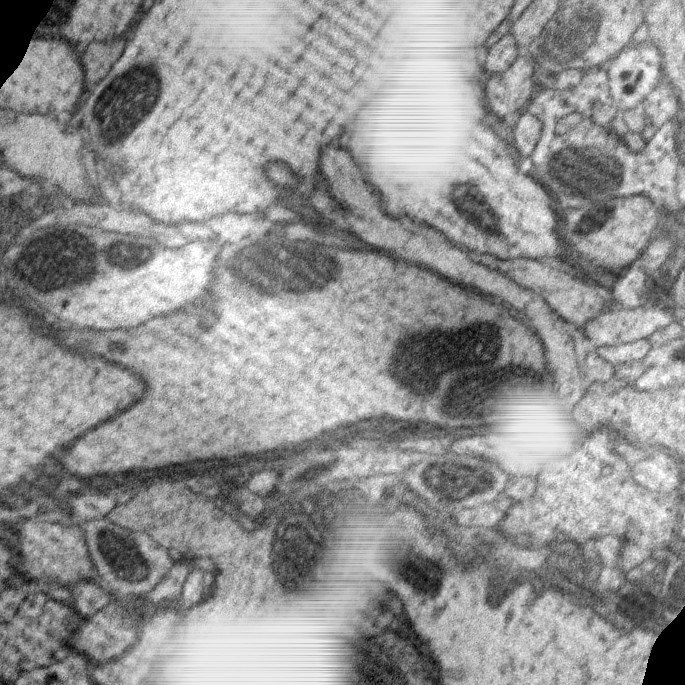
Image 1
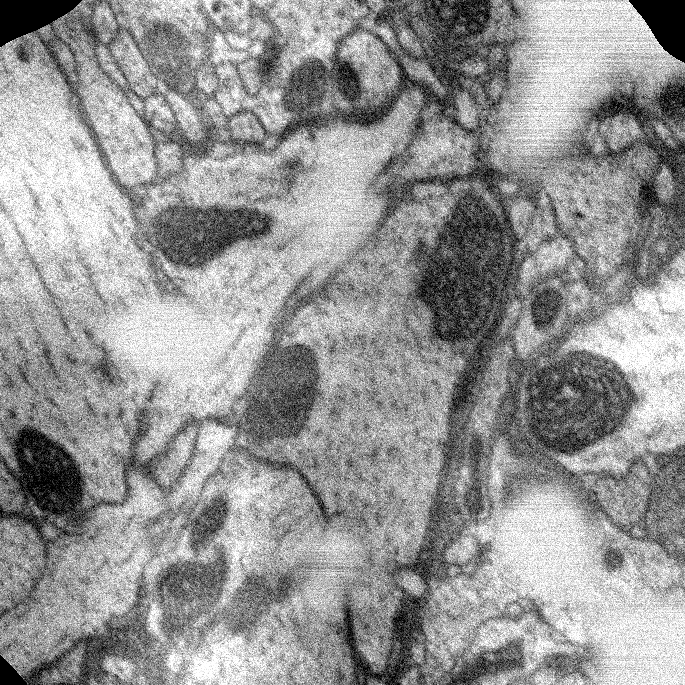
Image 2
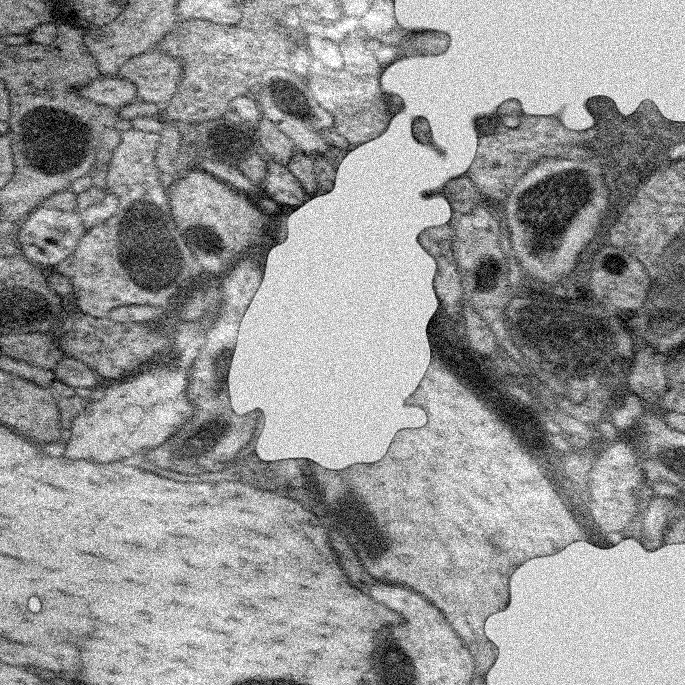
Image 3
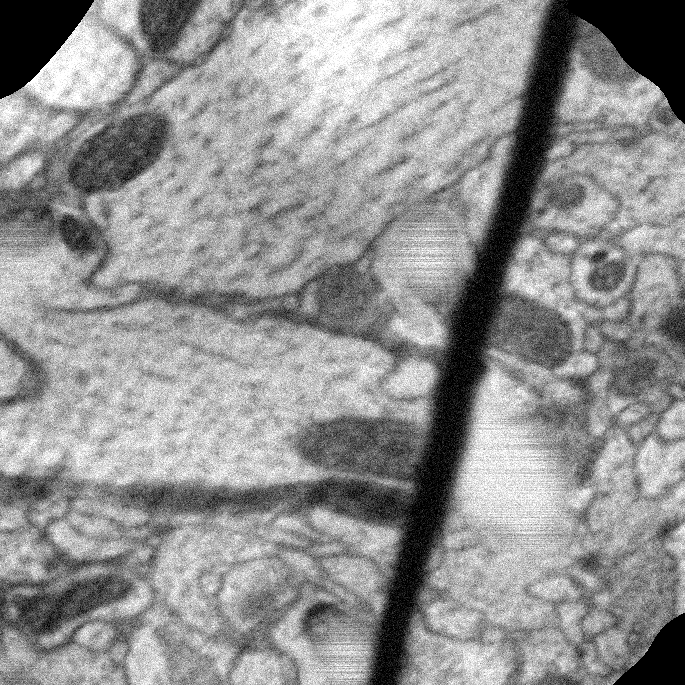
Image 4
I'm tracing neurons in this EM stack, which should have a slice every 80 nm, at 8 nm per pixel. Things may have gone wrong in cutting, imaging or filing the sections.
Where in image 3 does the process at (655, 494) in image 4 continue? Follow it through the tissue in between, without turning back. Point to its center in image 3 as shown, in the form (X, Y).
(157, 74)

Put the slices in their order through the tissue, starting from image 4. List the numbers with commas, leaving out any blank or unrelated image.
4, 3, 1, 2

